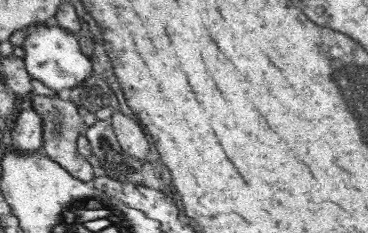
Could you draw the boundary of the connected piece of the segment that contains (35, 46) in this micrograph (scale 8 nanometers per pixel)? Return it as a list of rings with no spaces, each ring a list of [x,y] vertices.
[[[54,23],[35,24],[35,31],[26,34],[22,43],[25,51],[23,58],[26,70],[33,78],[39,79],[55,92],[60,89],[72,89],[78,83],[92,76],[92,62],[82,52],[78,38],[73,32],[58,27]]]

